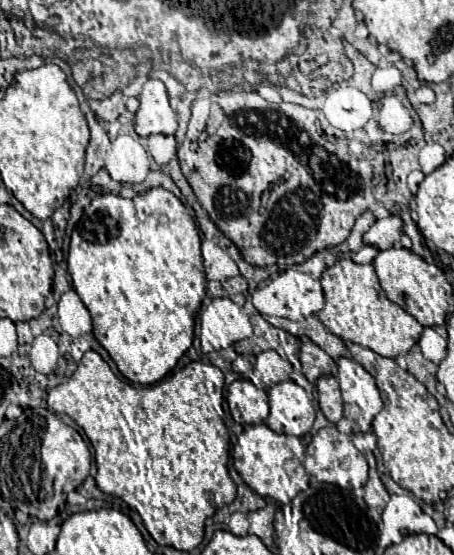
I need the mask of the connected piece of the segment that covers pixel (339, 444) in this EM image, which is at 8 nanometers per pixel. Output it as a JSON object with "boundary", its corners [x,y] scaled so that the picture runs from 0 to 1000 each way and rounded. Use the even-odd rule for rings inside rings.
{"boundary":[[[738,768],[707,771],[685,800],[676,804],[676,825],[672,825],[672,847],[698,861],[703,868],[742,872],[751,879],[764,879],[784,895],[800,895],[804,890],[802,874],[811,865],[811,834],[804,822],[778,804],[778,782],[751,782]]]}

